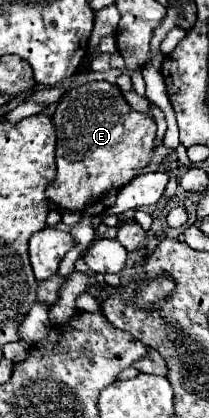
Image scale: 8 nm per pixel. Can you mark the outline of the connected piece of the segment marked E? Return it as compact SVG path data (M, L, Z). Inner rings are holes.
M93 80L65 92L55 104L51 120L57 132L57 174L55 180L47 184L45 196L59 210L85 212L111 188L129 184L153 160L155 120L149 114L135 112L125 102L121 90L105 80Z

